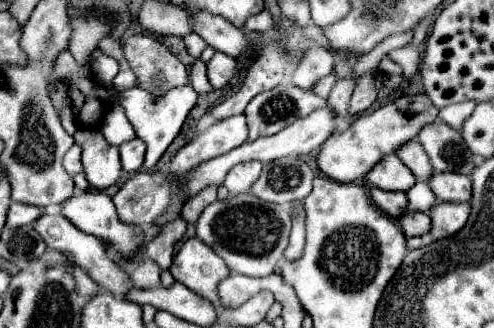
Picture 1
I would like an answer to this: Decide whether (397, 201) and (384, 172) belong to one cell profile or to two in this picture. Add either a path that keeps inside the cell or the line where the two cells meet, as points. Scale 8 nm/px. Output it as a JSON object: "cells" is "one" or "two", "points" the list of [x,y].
{"cells":"two","points":[[371,187],[391,192],[401,191],[407,193]]}

